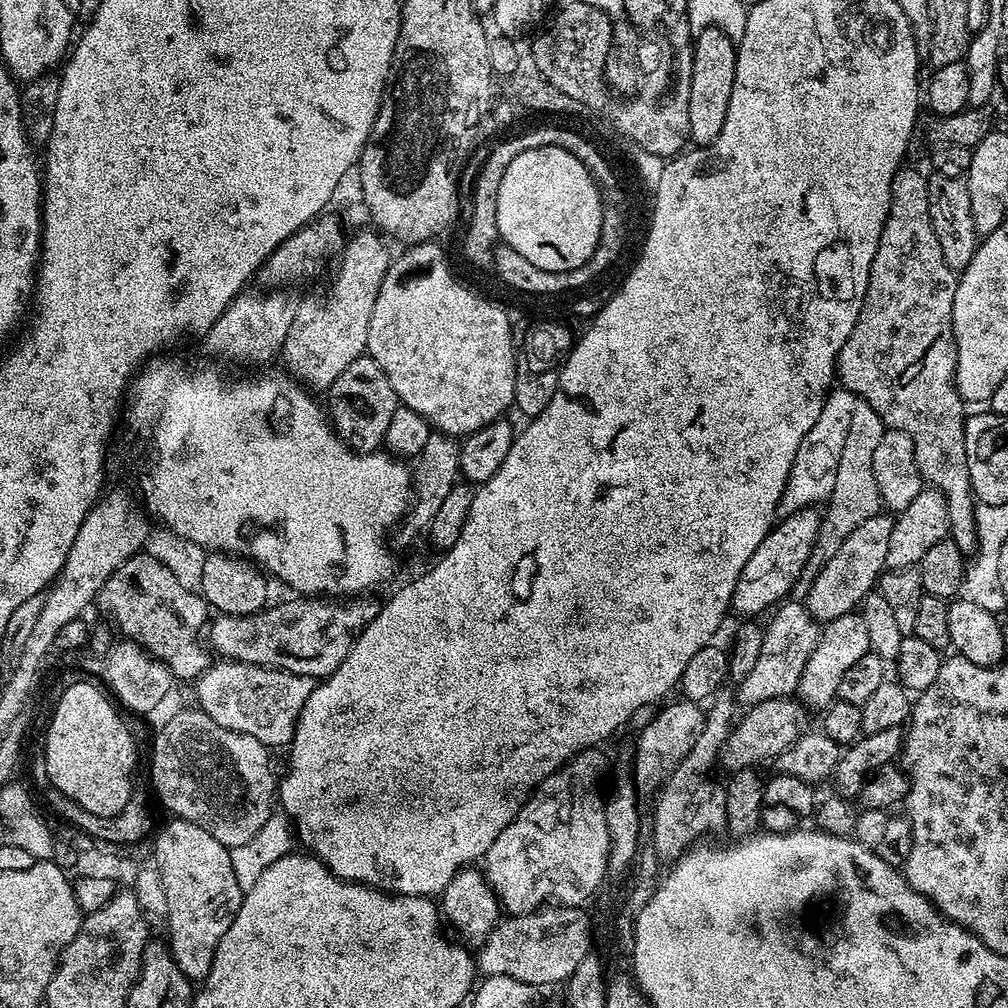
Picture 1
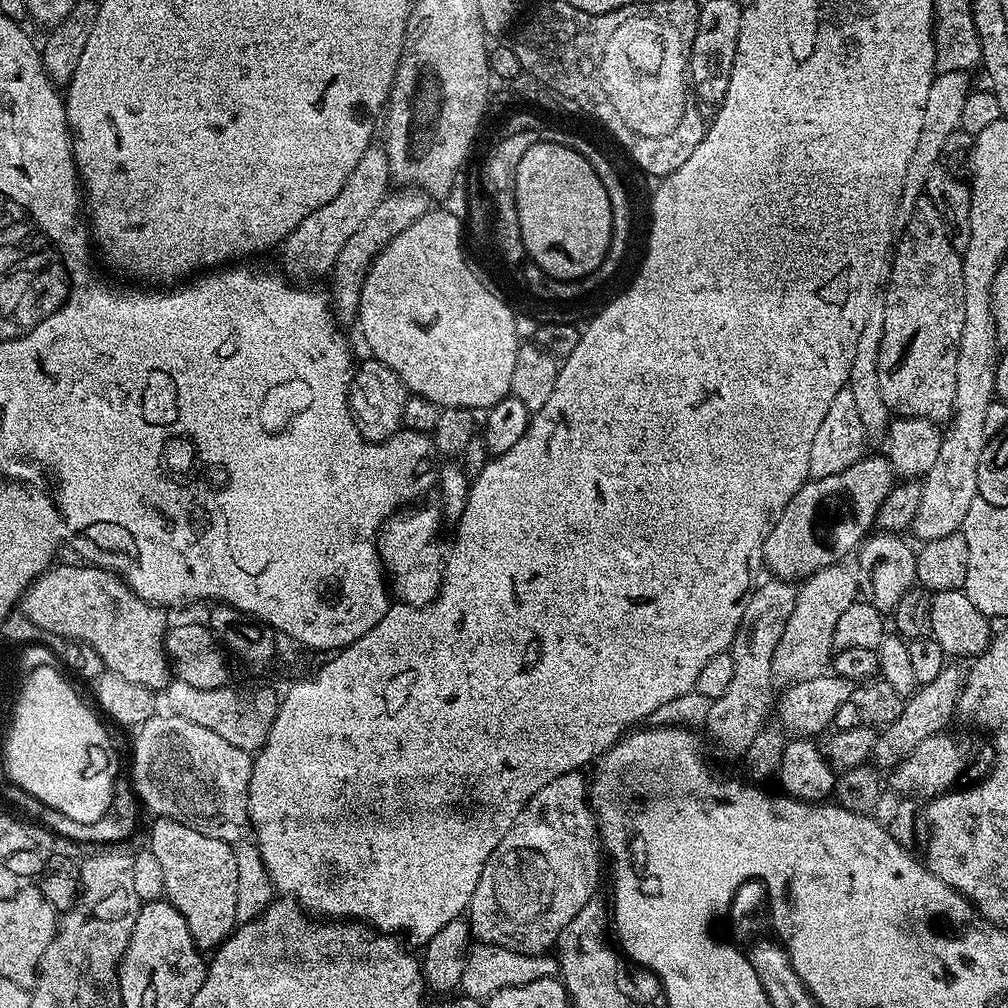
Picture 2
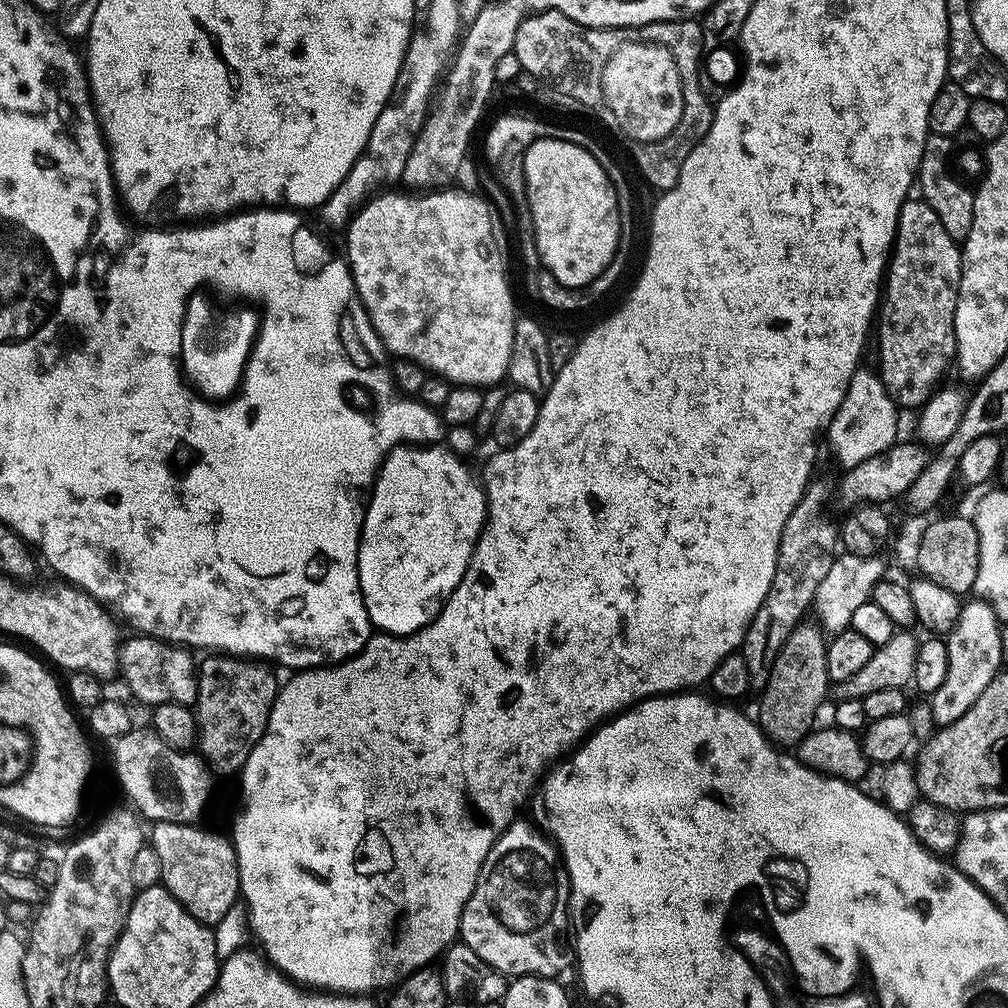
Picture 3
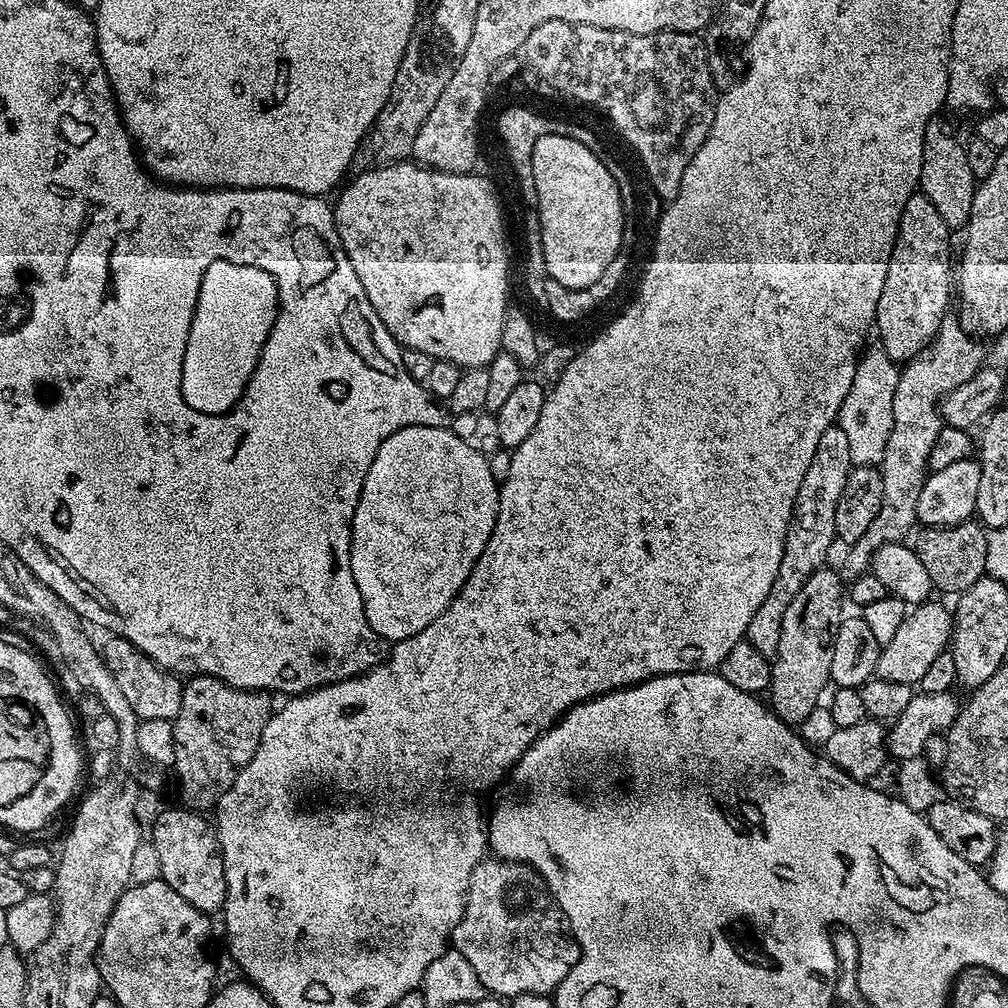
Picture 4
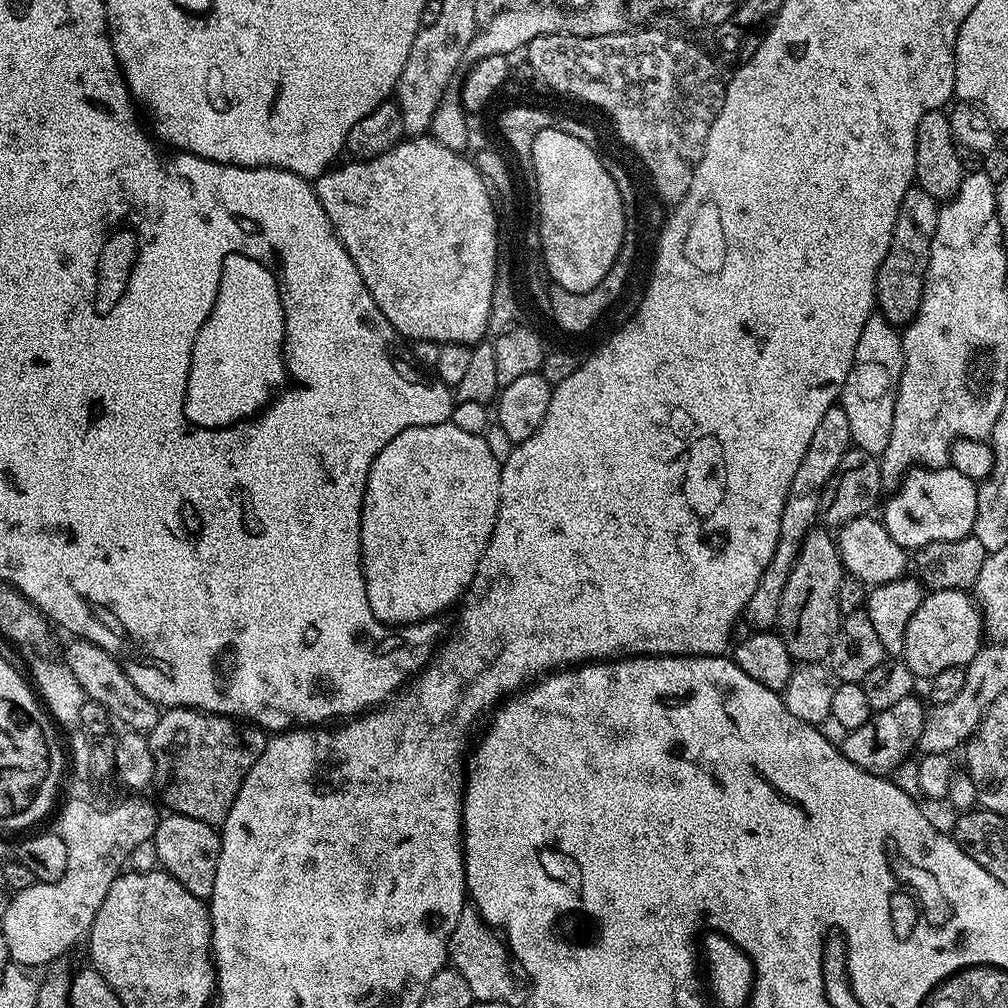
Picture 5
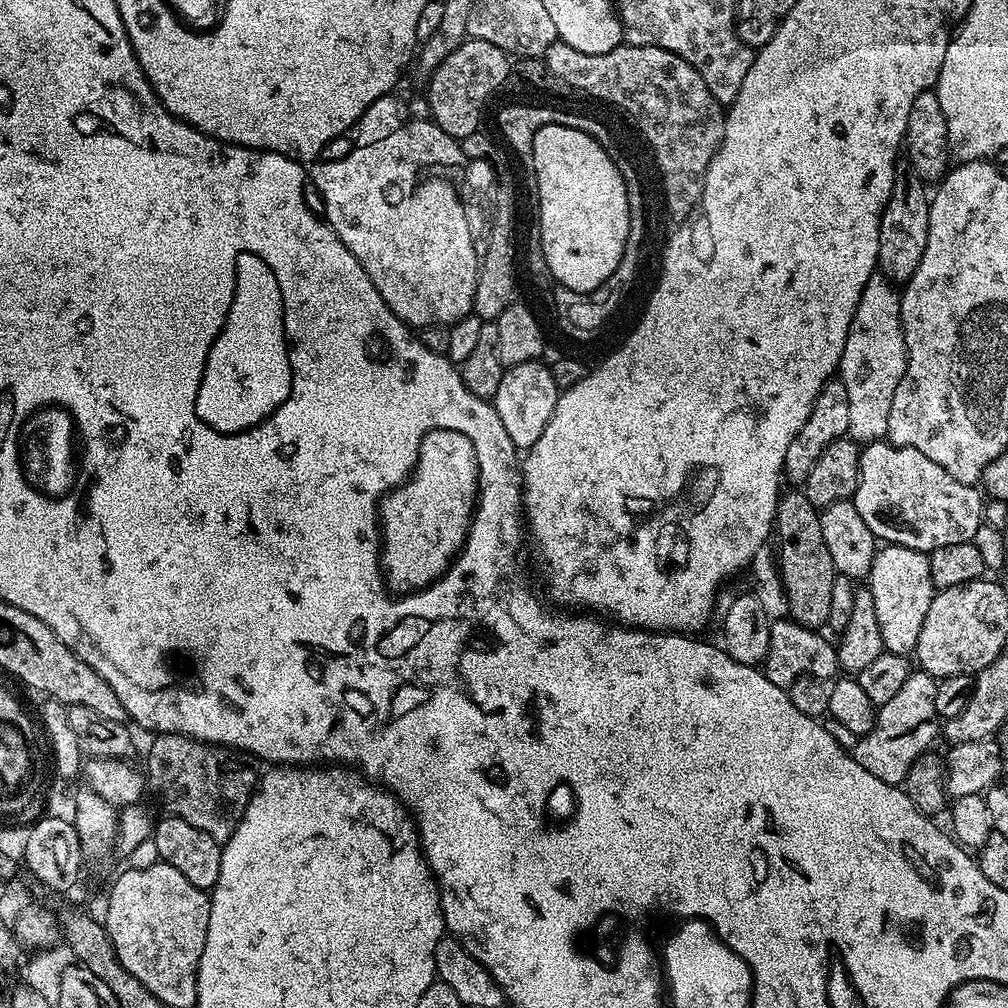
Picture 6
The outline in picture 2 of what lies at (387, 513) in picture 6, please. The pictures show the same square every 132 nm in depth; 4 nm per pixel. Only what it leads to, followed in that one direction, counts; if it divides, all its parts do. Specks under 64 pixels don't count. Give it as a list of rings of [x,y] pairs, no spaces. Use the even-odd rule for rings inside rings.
[[[431,506],[395,513],[385,521],[377,536],[377,551],[385,571],[390,575],[393,595],[401,603],[416,607],[432,603],[440,592],[443,580],[444,554],[437,544],[442,517],[439,509]]]

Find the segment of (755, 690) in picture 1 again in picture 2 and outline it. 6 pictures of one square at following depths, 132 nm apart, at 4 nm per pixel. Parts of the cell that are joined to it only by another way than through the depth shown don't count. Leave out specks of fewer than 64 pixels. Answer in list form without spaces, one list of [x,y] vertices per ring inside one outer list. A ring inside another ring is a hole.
[[[834,563],[815,572],[799,585],[790,622],[786,622],[786,630],[782,630],[782,638],[778,641],[778,650],[774,650],[772,674],[777,681],[784,680],[785,685],[790,685],[797,680],[818,678],[829,671],[834,655],[834,625],[838,617],[858,600],[857,577],[840,567],[844,566]]]

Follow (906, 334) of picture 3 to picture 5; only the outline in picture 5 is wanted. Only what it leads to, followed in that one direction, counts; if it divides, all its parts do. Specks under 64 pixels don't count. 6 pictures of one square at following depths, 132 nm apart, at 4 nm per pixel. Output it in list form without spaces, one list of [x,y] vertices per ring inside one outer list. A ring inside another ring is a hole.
[[[918,186],[906,190],[906,198],[902,198],[902,206],[898,206],[898,218],[894,226],[890,250],[886,258],[882,258],[882,266],[876,275],[876,308],[879,315],[885,316],[891,324],[904,326],[916,316],[918,306],[922,302],[930,246],[934,238],[934,230],[938,226],[940,210],[941,205],[938,201]]]

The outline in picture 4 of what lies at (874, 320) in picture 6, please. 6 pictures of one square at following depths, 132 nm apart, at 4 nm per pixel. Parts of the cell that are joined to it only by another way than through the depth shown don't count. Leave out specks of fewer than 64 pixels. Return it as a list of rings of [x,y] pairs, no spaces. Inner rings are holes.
[[[882,350],[876,352],[865,351],[856,361],[854,370],[854,382],[846,393],[846,402],[842,402],[838,427],[846,433],[846,439],[850,445],[850,458],[856,466],[876,466],[884,456],[886,442],[890,442],[890,430],[894,426],[894,390],[898,390],[898,378],[900,368],[897,361],[892,360]]]

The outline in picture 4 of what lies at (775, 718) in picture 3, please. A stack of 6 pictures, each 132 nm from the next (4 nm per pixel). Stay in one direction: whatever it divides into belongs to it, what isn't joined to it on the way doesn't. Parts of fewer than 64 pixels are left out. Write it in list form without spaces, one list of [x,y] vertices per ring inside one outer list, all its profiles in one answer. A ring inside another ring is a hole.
[[[831,567],[818,569],[806,586],[794,594],[790,606],[786,606],[786,618],[782,618],[778,649],[771,657],[771,686],[768,704],[780,720],[798,726],[819,705],[822,690],[829,685],[830,665],[834,636],[842,619],[840,599],[846,596],[845,583],[840,582],[841,573],[831,572]]]

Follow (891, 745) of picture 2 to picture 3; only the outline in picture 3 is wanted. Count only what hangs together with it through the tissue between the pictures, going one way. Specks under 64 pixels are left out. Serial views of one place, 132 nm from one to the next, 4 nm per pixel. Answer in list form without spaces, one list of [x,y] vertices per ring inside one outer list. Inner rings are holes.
[[[979,598],[961,603],[958,622],[947,633],[946,643],[950,654],[950,666],[946,669],[946,678],[938,690],[931,693],[930,701],[933,718],[937,725],[943,726],[962,718],[974,702],[990,686],[990,682],[1001,671],[1000,659],[1004,656],[1004,640],[1000,637],[1002,621],[994,614],[992,607]]]

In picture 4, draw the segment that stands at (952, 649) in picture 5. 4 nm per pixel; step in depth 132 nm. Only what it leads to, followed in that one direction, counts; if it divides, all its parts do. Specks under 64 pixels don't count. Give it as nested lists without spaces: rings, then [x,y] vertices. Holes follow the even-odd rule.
[[[932,603],[915,605],[902,622],[902,626],[898,626],[894,639],[881,647],[875,679],[919,685],[920,679],[926,675],[927,668],[934,663],[934,658],[938,658],[938,654],[942,654],[949,647],[953,613],[949,609],[947,612],[940,604]]]

